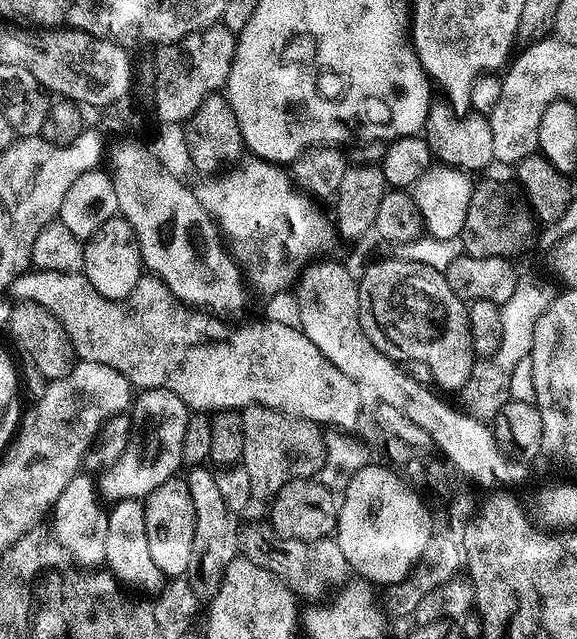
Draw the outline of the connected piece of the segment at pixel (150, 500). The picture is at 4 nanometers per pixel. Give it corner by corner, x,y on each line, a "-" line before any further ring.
173,478
162,482
162,486
143,497
143,502
146,514
146,543
150,545
150,558
154,558
158,570
162,570
165,578
187,577
196,537
194,502
190,502
187,479

